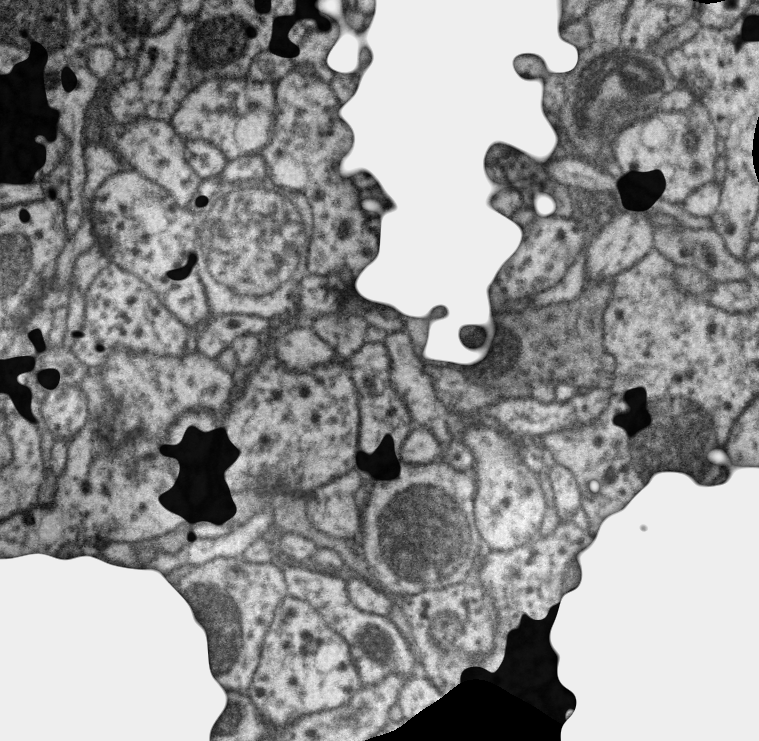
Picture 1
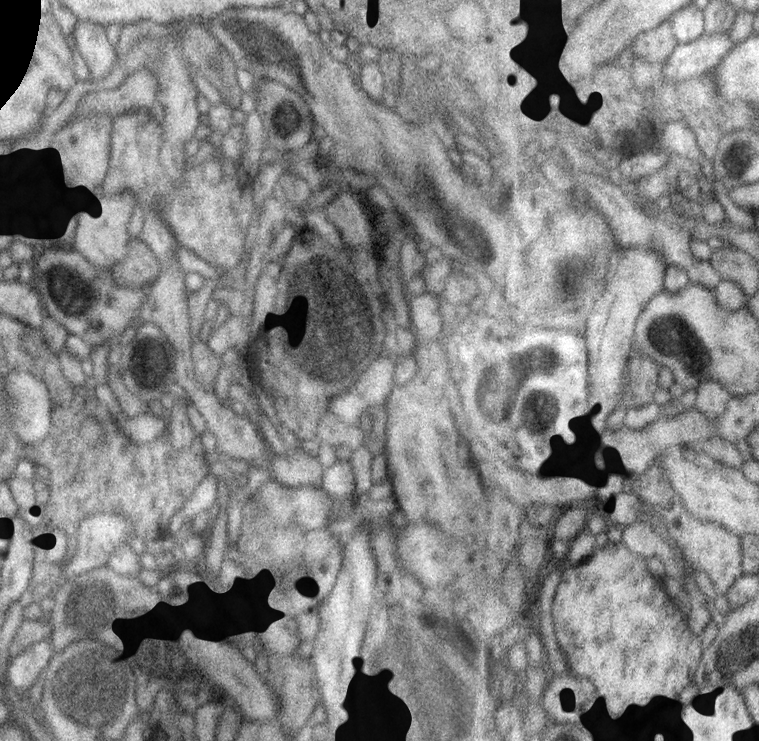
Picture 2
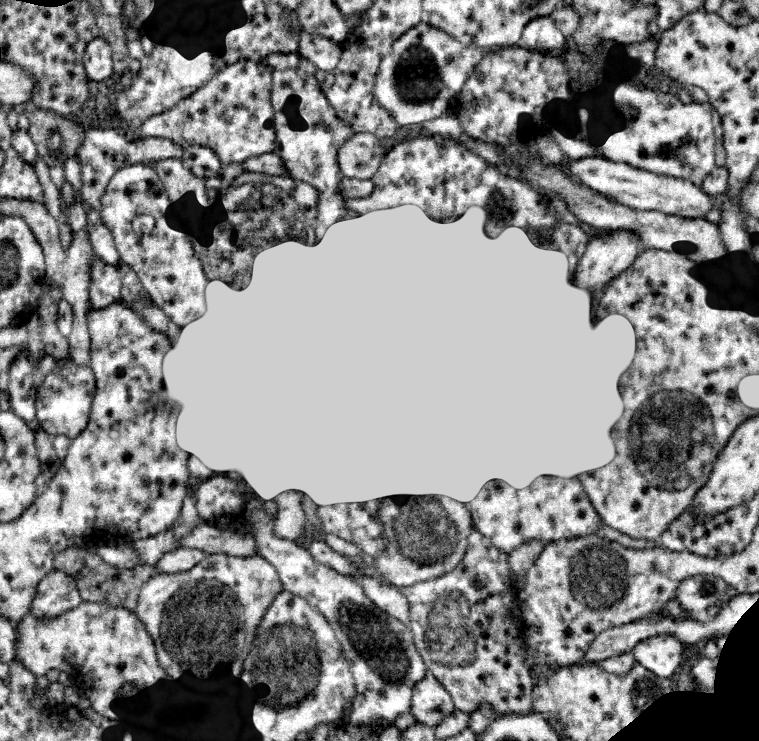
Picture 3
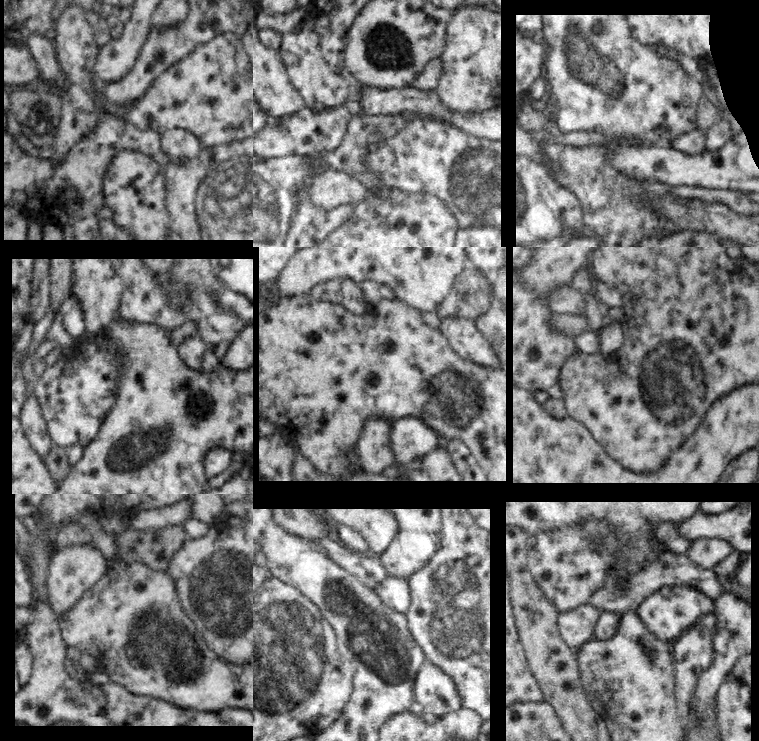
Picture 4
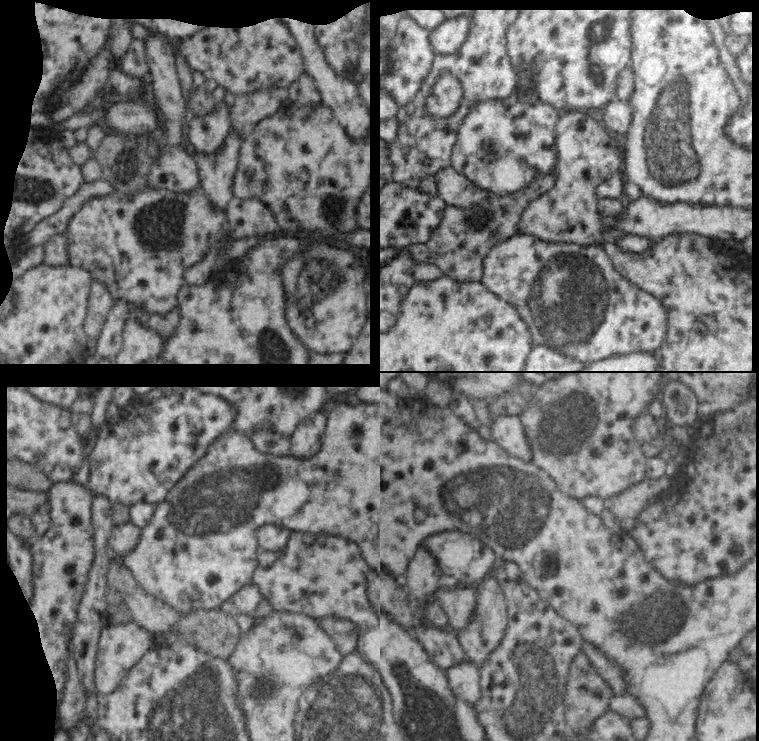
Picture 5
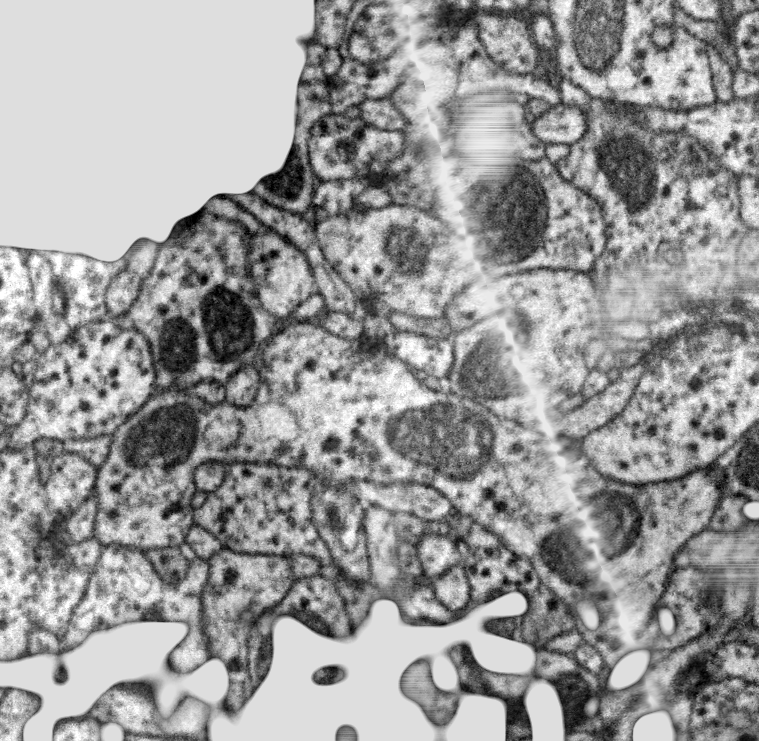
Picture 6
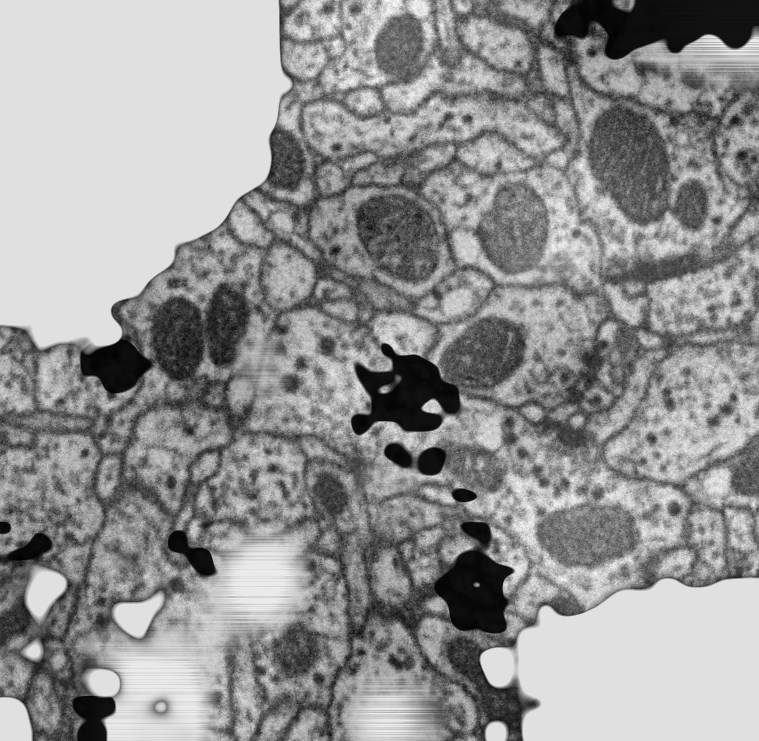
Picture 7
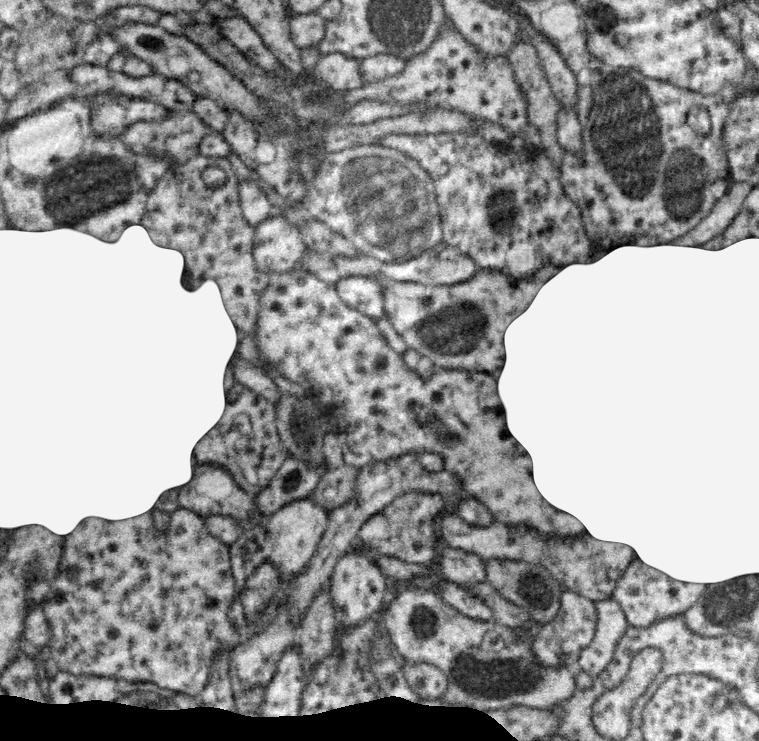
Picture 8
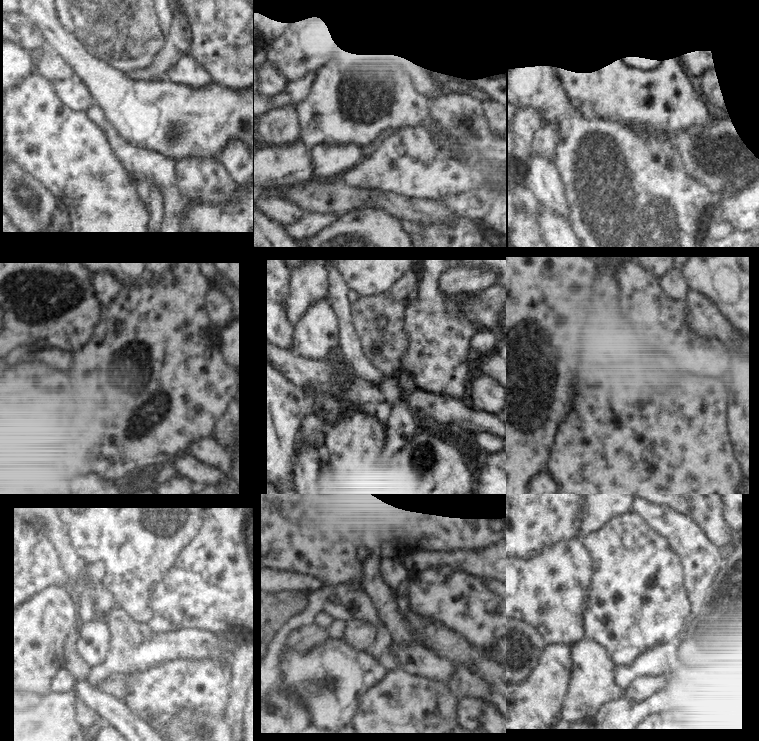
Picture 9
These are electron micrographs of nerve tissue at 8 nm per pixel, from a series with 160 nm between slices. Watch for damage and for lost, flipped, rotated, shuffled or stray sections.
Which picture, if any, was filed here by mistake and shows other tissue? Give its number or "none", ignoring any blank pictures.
2

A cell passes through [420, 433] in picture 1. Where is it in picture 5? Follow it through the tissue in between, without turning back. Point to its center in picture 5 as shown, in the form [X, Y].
[459, 554]

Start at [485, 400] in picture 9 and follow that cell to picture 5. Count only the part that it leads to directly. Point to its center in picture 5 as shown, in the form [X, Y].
[480, 640]

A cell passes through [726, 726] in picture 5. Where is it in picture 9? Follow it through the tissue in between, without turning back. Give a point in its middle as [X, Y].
[638, 598]

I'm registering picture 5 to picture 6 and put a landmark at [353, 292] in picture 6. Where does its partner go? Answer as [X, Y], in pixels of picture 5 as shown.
[409, 354]

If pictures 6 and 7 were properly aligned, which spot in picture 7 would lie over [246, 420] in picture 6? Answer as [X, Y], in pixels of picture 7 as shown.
[243, 410]

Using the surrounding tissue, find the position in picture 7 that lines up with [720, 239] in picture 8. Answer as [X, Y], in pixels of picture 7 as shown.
[734, 254]

